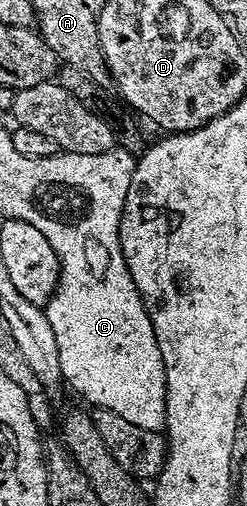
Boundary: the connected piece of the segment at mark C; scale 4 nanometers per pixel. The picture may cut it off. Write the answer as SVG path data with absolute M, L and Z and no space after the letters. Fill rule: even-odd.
M114 148L103 152L100 156L62 156L60 153L47 155L45 158L33 158L33 198L37 198L37 222L35 228L47 236L47 244L55 248L55 256L59 258L61 265L61 279L57 285L57 291L51 296L51 300L43 308L47 321L55 331L55 340L59 344L59 364L65 377L68 389L77 394L82 394L93 404L107 404L111 412L121 413L123 418L129 420L143 431L158 431L161 423L165 421L165 369L163 358L159 352L159 346L155 340L155 328L145 311L143 300L135 288L135 280L131 280L131 272L123 260L123 248L119 240L119 228L121 227L121 213L127 200L127 188L131 188L131 176L135 162L132 157L126 155L120 148Z

